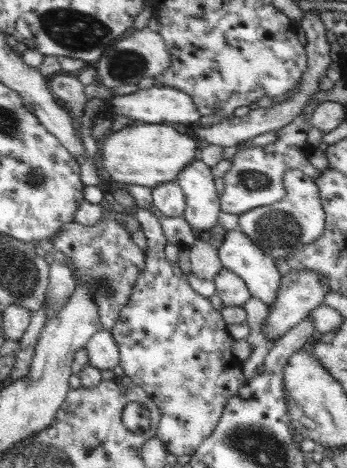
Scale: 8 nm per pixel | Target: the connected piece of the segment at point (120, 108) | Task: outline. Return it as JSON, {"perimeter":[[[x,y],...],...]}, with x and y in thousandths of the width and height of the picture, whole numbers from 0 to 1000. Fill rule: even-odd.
{"perimeter":[[[464,182],[378,203],[331,203],[314,220],[343,250],[366,246],[412,267],[522,263],[562,271],[579,250],[539,199]]]}

